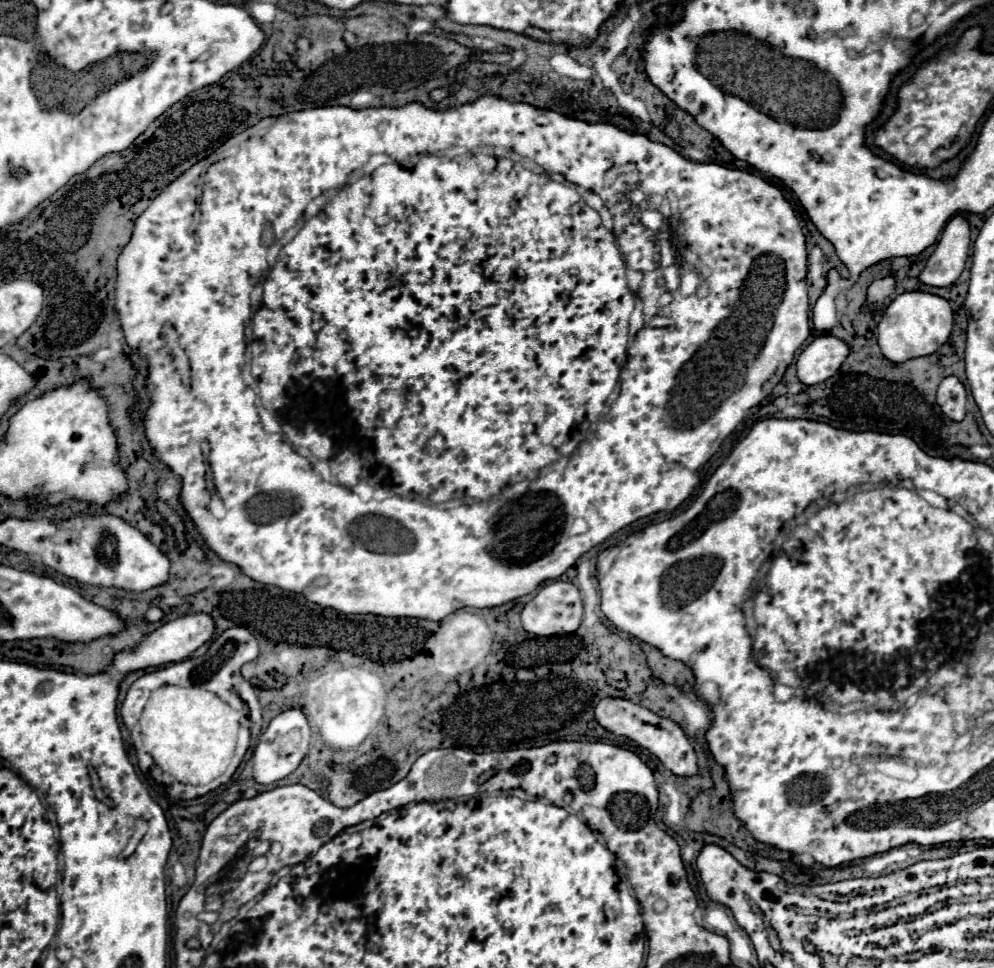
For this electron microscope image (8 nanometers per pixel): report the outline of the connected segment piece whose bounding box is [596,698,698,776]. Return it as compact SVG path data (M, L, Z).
M608 698L608 700L600 700L596 706L596 720L600 726L604 726L606 730L618 734L618 736L626 736L634 742L638 742L640 746L644 746L646 750L650 750L654 756L660 758L660 762L676 776L696 776L698 774L698 758L696 752L688 740L688 736L684 734L684 730L670 718L662 718L654 712L650 712L644 706L638 706L630 700L622 700L622 698Z

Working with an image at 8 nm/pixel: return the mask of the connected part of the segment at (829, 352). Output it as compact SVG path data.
M832 334L816 336L796 360L798 380L806 386L814 386L828 380L846 360L848 352L850 352L848 346L836 336Z

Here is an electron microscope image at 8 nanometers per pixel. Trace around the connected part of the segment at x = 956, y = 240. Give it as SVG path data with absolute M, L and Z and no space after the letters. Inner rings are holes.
M956 214L944 228L934 254L928 258L920 280L928 286L950 286L958 280L966 266L970 248L970 224L962 214Z

